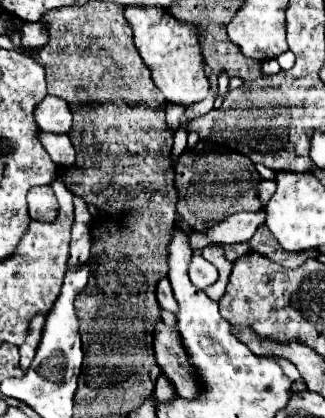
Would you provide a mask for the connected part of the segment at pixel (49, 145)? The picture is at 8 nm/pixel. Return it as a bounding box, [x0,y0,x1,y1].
[40,132,76,166]

